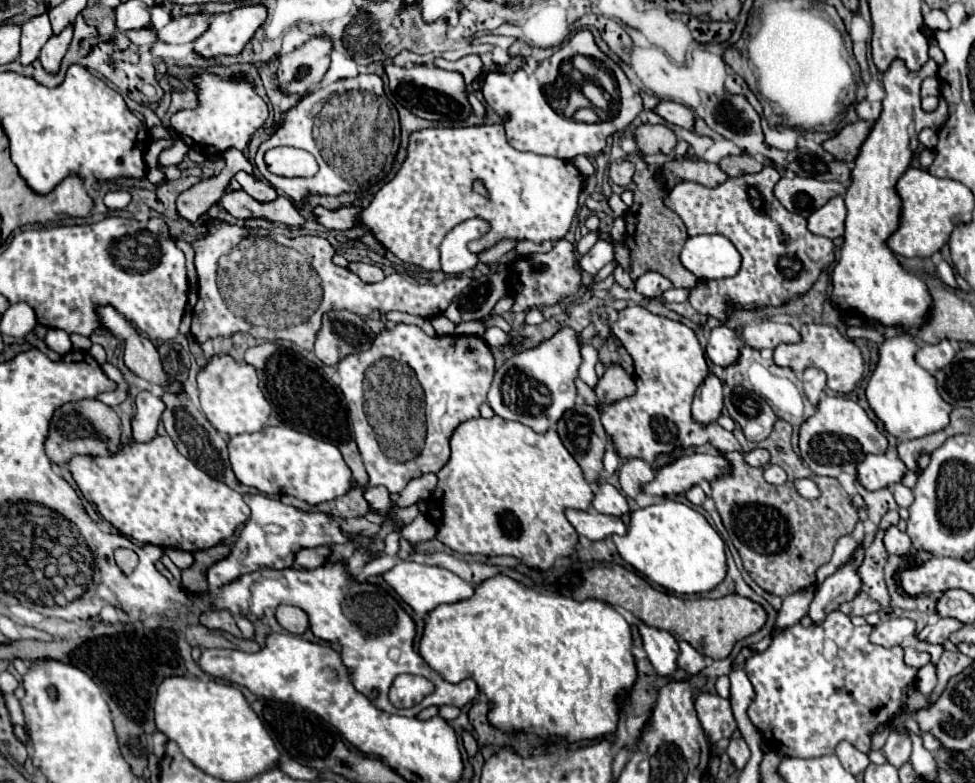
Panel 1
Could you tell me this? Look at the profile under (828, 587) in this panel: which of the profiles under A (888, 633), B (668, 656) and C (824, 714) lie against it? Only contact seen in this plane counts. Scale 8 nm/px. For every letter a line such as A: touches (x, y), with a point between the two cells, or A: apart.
A: apart
B: apart
C: touches (825, 616)

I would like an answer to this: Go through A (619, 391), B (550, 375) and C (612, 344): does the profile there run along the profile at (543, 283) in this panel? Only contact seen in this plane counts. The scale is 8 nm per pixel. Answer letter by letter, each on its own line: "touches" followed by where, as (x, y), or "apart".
A: apart
B: apart
C: apart

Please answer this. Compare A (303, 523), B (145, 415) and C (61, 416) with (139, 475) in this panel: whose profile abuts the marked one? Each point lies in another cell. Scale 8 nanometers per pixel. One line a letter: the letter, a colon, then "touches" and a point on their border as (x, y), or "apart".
A: touches (248, 508)
B: touches (145, 442)
C: touches (93, 455)

